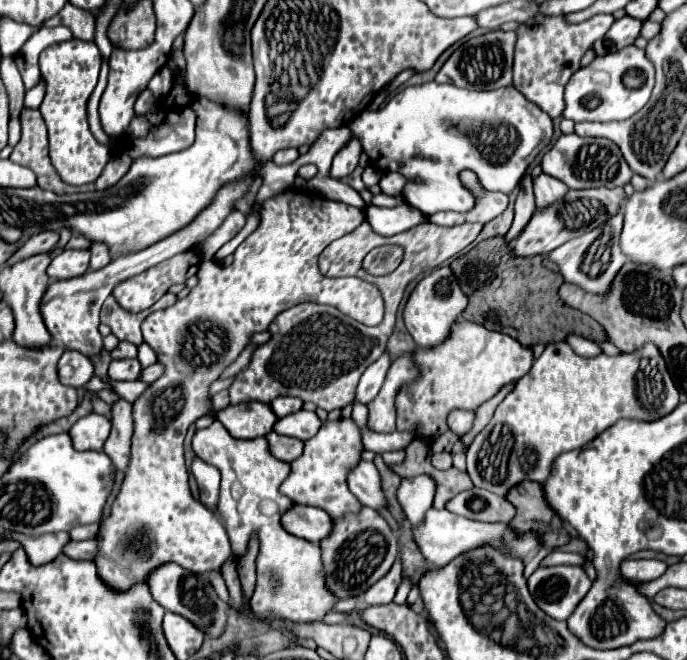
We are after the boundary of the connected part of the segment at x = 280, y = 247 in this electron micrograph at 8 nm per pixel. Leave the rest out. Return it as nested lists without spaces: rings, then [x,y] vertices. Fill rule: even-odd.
[[[289,188],[259,206],[259,226],[233,252],[231,266],[203,262],[197,272],[197,286],[191,288],[191,292],[183,300],[177,300],[173,306],[153,312],[143,320],[143,340],[153,348],[153,352],[157,354],[157,362],[163,364],[165,372],[159,380],[151,382],[149,388],[133,402],[133,436],[129,466],[125,470],[121,490],[111,504],[111,512],[107,518],[103,518],[97,534],[97,556],[93,562],[97,566],[99,578],[109,588],[115,588],[117,592],[127,592],[131,586],[139,584],[137,580],[145,580],[155,568],[167,562],[175,562],[191,572],[211,572],[221,568],[223,560],[231,556],[229,538],[219,516],[201,502],[197,502],[189,492],[189,474],[183,460],[183,440],[187,428],[213,410],[209,386],[221,376],[227,366],[235,362],[235,358],[249,344],[251,336],[255,332],[267,330],[269,324],[283,310],[301,302],[317,302],[335,306],[343,314],[365,326],[377,326],[383,320],[383,298],[375,284],[369,284],[361,278],[327,278],[319,272],[317,266],[317,258],[325,250],[325,246],[359,226],[365,220],[363,214],[363,210],[349,204],[327,200],[307,190]],[[129,536],[139,536],[139,550],[129,548]]]

